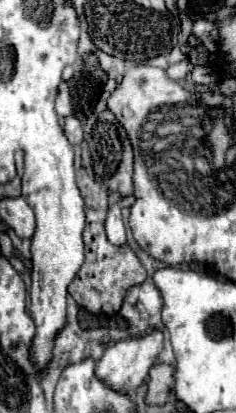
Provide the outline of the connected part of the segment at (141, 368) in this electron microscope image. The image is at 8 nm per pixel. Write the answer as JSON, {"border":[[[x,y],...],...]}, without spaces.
{"border":[[[150,329],[146,335],[140,335],[140,337],[126,337],[104,351],[102,359],[96,365],[96,375],[108,387],[114,387],[116,391],[132,395],[140,387],[140,383],[148,377],[148,371],[156,363],[156,357],[160,355],[162,345],[164,345],[164,335],[158,329]]]}

